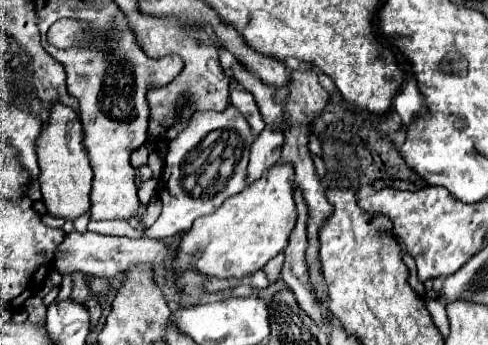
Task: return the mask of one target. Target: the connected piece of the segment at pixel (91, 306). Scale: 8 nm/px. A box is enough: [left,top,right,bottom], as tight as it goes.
[70,275,102,329]

